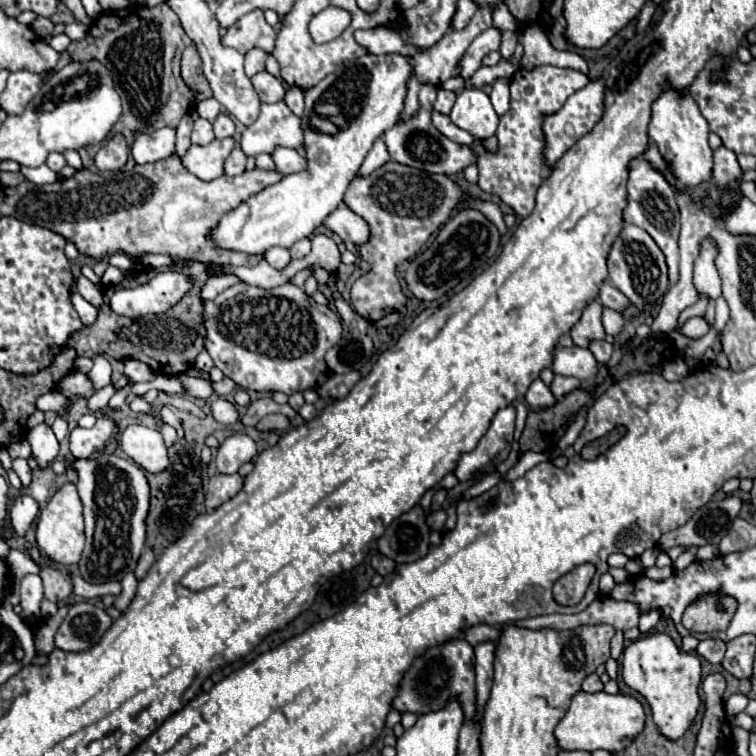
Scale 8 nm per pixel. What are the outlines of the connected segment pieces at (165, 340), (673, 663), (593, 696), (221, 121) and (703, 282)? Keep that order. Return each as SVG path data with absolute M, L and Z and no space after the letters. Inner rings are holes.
M196 263L196 267L186 269L188 275L194 277L194 287L184 295L180 303L176 303L172 309L160 315L148 315L140 319L130 319L112 313L108 305L108 297L104 297L104 307L98 313L98 319L90 327L82 327L78 333L70 337L70 347L78 351L80 357L96 357L98 353L110 355L114 359L138 359L146 363L154 373L164 375L180 375L188 371L198 357L198 353L204 349L206 333L204 333L204 301L200 297L200 289L206 279L214 275L214 271L208 271L204 263ZM160 369L160 371L158 371Z
M666 633L644 635L624 649L622 677L628 687L638 691L648 701L662 737L676 741L688 731L700 707L700 661L694 653L680 651Z
M604 691L600 693L576 693L572 697L570 709L564 715L564 719L558 723L554 735L558 739L558 745L566 751L620 751L628 747L638 733L644 729L644 709L638 699L632 695L608 695Z
M220 113L220 115L216 117L216 121L214 121L214 135L216 135L218 139L232 137L232 135L234 135L234 121L232 121L228 115Z
M704 241L700 257L694 263L694 285L700 295L712 299L722 295L722 283L714 265L714 257L716 257L716 247L712 245L712 241Z

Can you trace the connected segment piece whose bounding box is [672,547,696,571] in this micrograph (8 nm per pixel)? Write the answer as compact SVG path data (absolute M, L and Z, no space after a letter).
M690 547L690 551L682 553L682 555L672 563L672 569L674 569L674 571L682 571L682 569L686 569L686 567L694 561L694 555L696 555L696 547Z

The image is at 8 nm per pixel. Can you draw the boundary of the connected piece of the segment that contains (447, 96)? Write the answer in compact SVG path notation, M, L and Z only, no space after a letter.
M440 87L438 89L438 97L434 101L434 109L440 111L440 113L444 113L444 115L448 115L450 109L452 109L452 105L454 105L454 101L456 101L456 93L454 91L446 91L446 89Z

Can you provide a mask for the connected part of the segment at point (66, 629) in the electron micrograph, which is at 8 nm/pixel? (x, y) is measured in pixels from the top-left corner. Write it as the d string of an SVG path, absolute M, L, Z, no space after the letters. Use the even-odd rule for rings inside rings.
M88 601L70 607L56 633L56 647L62 651L80 653L100 641L100 637L112 625L112 617L106 609L100 609Z

